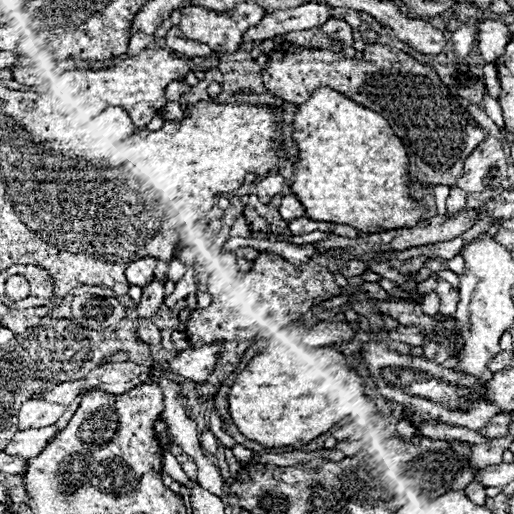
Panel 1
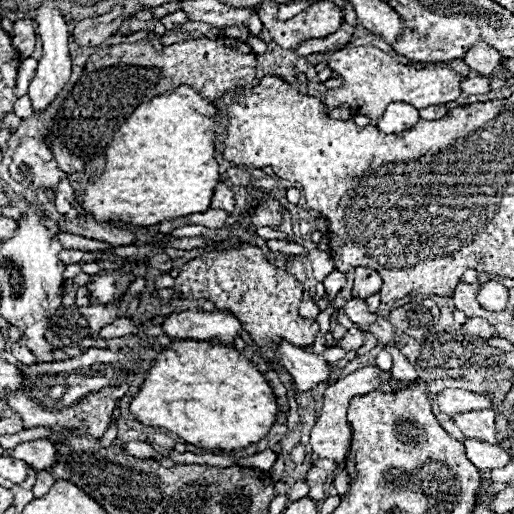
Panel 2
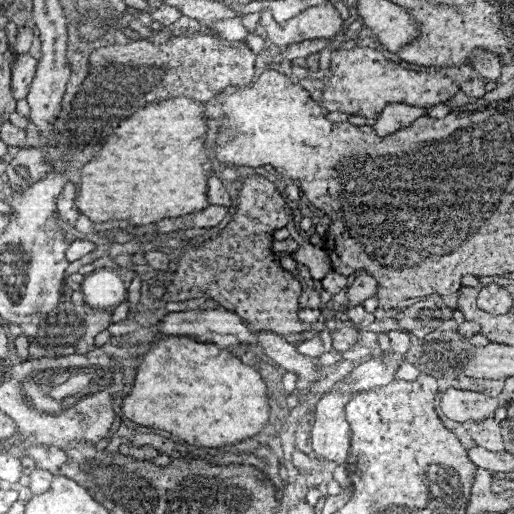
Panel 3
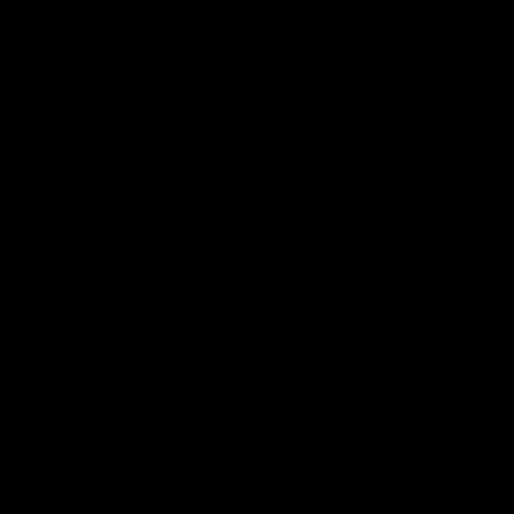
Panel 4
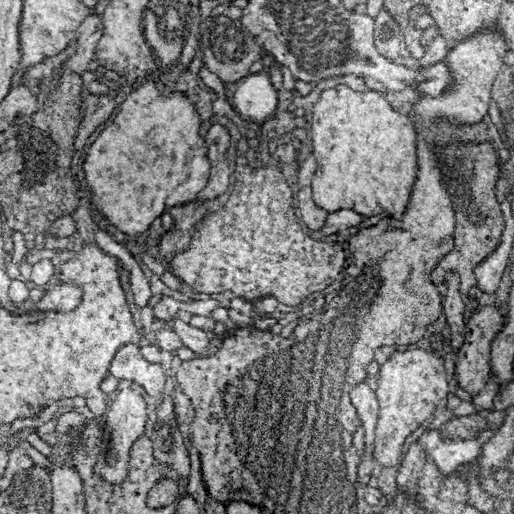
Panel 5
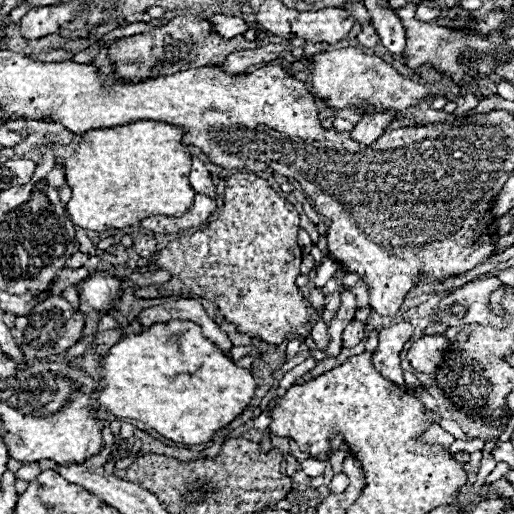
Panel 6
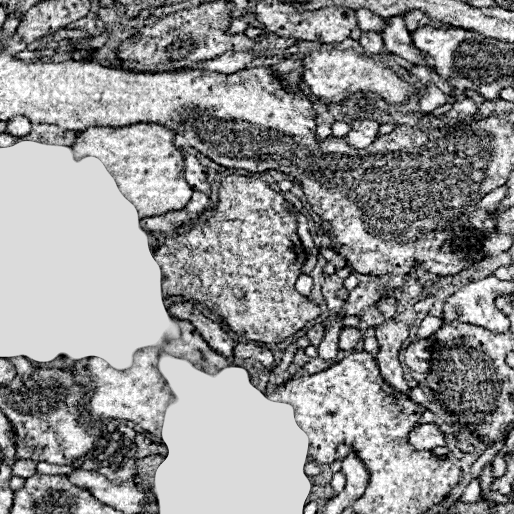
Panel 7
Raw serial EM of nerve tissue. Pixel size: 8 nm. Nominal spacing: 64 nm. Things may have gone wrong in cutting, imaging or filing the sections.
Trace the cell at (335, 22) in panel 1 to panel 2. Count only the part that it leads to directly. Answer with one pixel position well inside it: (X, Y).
(177, 18)

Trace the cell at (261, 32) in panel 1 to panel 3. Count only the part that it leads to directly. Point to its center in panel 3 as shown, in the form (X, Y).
(206, 12)

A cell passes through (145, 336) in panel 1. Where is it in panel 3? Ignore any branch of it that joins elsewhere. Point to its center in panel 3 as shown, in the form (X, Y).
(343, 339)

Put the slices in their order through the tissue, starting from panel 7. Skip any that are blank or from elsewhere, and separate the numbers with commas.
7, 6, 5, 3, 2, 1

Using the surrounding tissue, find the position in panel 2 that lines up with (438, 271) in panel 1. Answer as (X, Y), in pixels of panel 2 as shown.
(80, 265)

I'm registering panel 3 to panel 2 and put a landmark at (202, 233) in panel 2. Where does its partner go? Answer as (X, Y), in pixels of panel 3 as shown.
(202, 233)

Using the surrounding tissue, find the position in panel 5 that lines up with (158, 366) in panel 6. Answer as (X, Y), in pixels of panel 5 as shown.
(169, 139)

